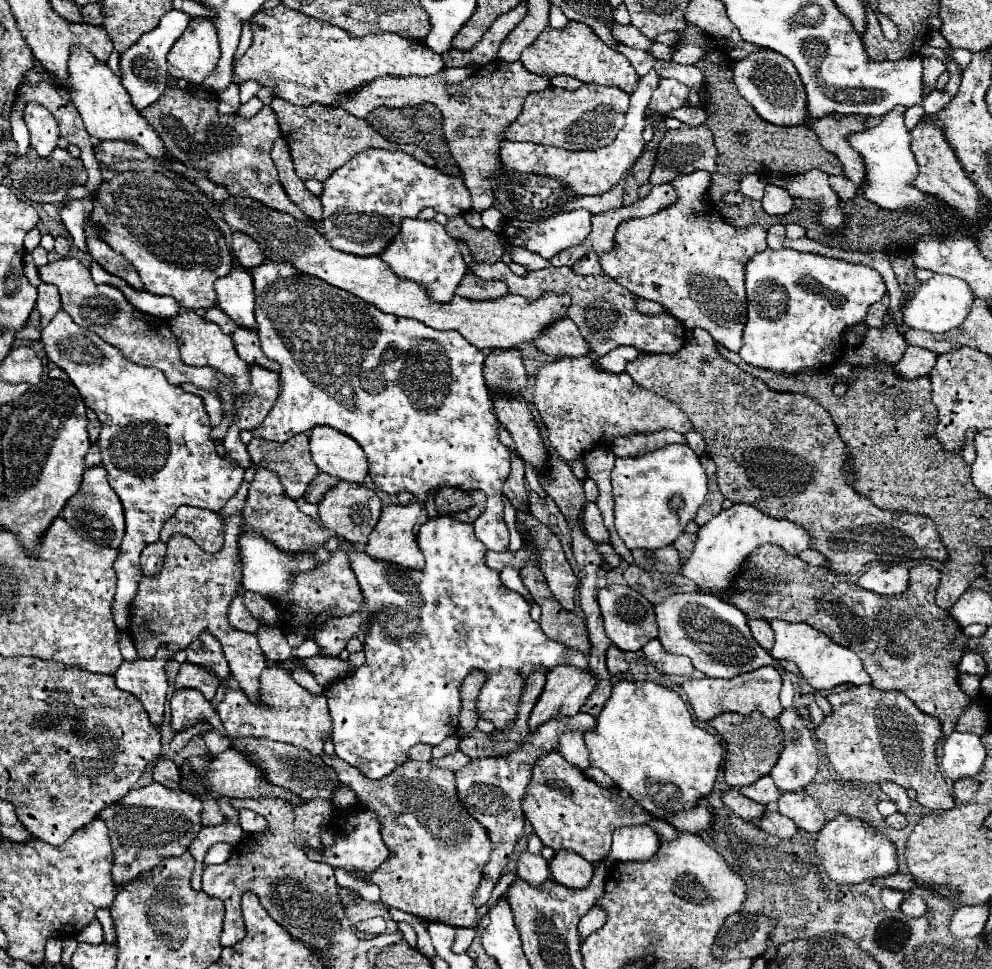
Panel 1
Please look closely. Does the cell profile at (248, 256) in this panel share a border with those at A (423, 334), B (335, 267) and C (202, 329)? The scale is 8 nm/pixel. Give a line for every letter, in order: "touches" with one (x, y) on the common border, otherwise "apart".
A: touches (258, 264)
B: touches (253, 240)
C: apart

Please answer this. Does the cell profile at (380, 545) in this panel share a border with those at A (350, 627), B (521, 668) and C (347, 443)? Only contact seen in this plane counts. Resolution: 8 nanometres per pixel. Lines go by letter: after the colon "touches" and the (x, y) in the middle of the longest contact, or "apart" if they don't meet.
A: apart
B: touches (398, 564)
C: apart

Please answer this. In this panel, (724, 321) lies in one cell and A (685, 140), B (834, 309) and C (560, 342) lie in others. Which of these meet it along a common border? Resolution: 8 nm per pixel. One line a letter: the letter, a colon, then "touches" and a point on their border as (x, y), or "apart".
A: touches (691, 172)
B: touches (746, 297)
C: apart

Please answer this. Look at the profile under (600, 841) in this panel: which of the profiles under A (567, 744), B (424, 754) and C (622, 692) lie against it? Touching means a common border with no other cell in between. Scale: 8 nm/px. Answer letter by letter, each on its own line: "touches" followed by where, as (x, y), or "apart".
A: touches (568, 760)
B: apart
C: touches (639, 804)

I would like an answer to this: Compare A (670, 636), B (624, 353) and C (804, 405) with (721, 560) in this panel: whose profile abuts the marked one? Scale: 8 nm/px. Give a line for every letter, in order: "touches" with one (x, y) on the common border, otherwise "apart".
A: touches (712, 594)
B: apart
C: touches (780, 518)

